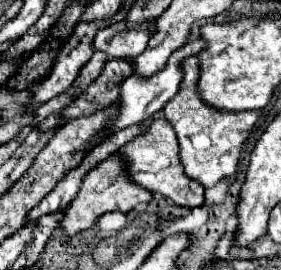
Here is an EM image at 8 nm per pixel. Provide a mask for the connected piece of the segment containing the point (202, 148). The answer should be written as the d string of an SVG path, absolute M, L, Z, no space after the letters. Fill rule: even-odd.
M196 56L186 58L182 62L184 78L180 82L180 90L176 98L172 98L164 110L162 116L172 124L178 146L180 146L180 162L184 168L184 174L196 182L200 182L204 188L214 186L220 178L224 176L234 176L236 174L236 164L240 158L240 150L248 134L252 132L260 112L224 112L224 110L214 110L200 102L198 92L196 92L196 80L198 80L198 62Z

